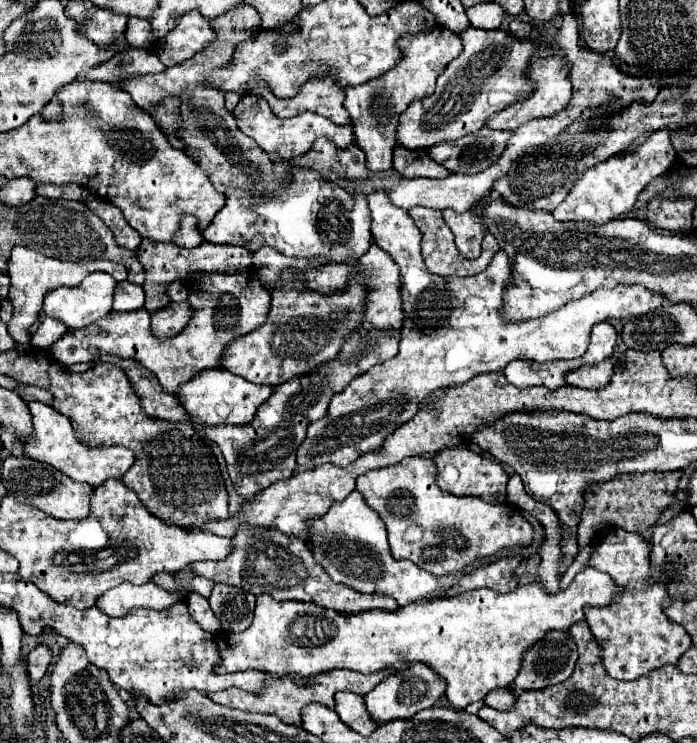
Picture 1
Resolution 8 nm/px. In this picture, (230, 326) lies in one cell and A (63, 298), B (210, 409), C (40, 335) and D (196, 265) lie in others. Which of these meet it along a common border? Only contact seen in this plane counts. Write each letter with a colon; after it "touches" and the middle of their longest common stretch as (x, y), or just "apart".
A: touches (89, 324)
B: touches (195, 375)
C: touches (60, 338)
D: touches (223, 272)

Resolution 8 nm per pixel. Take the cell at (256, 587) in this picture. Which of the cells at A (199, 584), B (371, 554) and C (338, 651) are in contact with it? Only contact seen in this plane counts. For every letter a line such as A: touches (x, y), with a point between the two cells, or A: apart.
A: touches (206, 579)
B: touches (378, 593)
C: touches (327, 607)

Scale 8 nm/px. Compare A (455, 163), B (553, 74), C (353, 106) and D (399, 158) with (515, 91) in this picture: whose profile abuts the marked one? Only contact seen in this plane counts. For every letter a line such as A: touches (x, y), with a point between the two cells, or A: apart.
A: touches (455, 139)
B: touches (518, 100)
C: touches (434, 88)
D: touches (411, 148)

